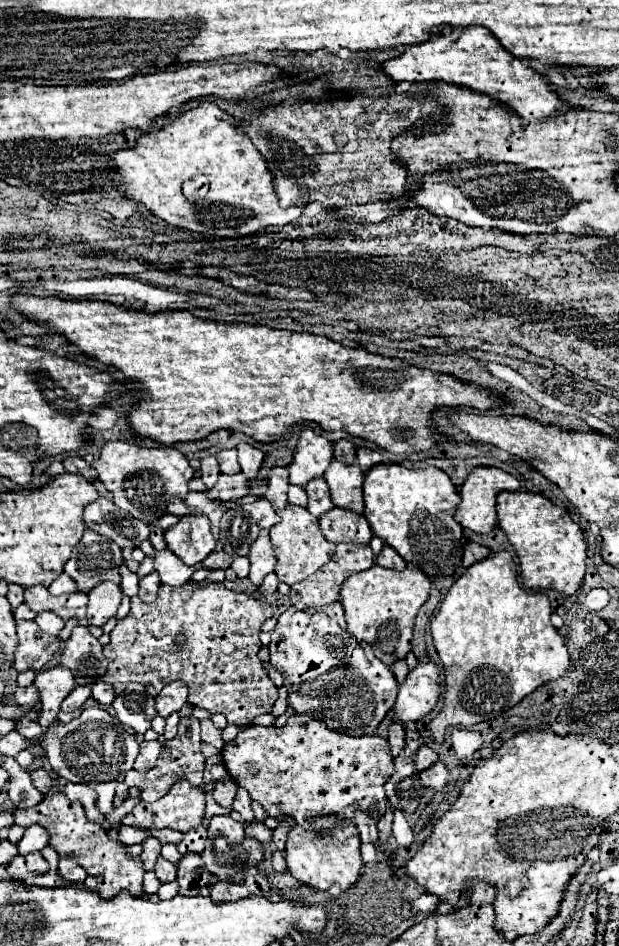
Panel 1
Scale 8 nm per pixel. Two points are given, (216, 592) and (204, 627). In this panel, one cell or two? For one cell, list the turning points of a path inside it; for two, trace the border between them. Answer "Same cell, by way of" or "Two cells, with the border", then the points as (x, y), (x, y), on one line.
Same cell, by way of (204, 625)

